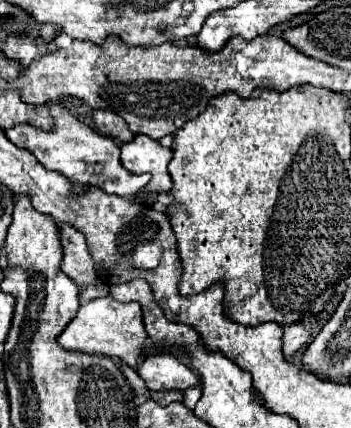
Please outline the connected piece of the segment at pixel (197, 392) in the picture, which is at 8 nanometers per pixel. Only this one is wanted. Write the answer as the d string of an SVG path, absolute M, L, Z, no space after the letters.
M191 387L191 389L187 389L187 391L183 393L183 405L185 405L189 411L195 409L195 405L197 405L199 399L201 399L201 387Z

